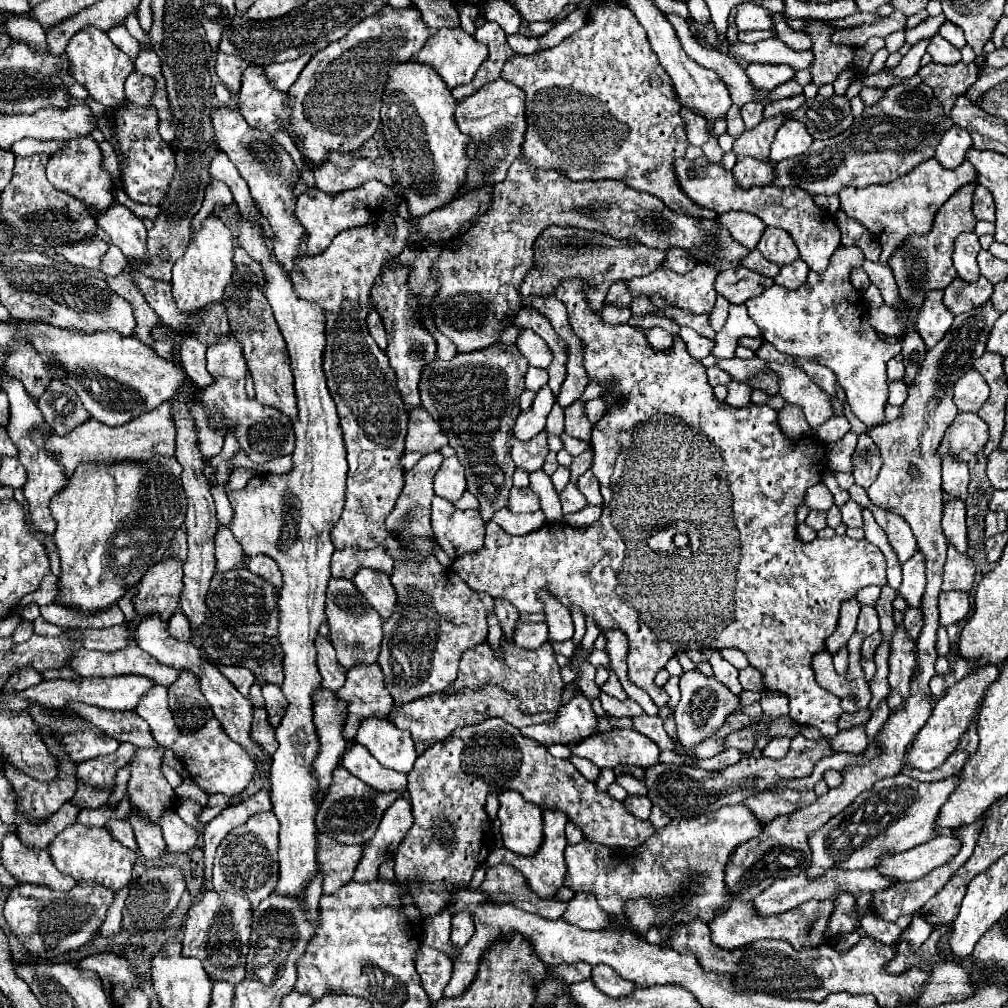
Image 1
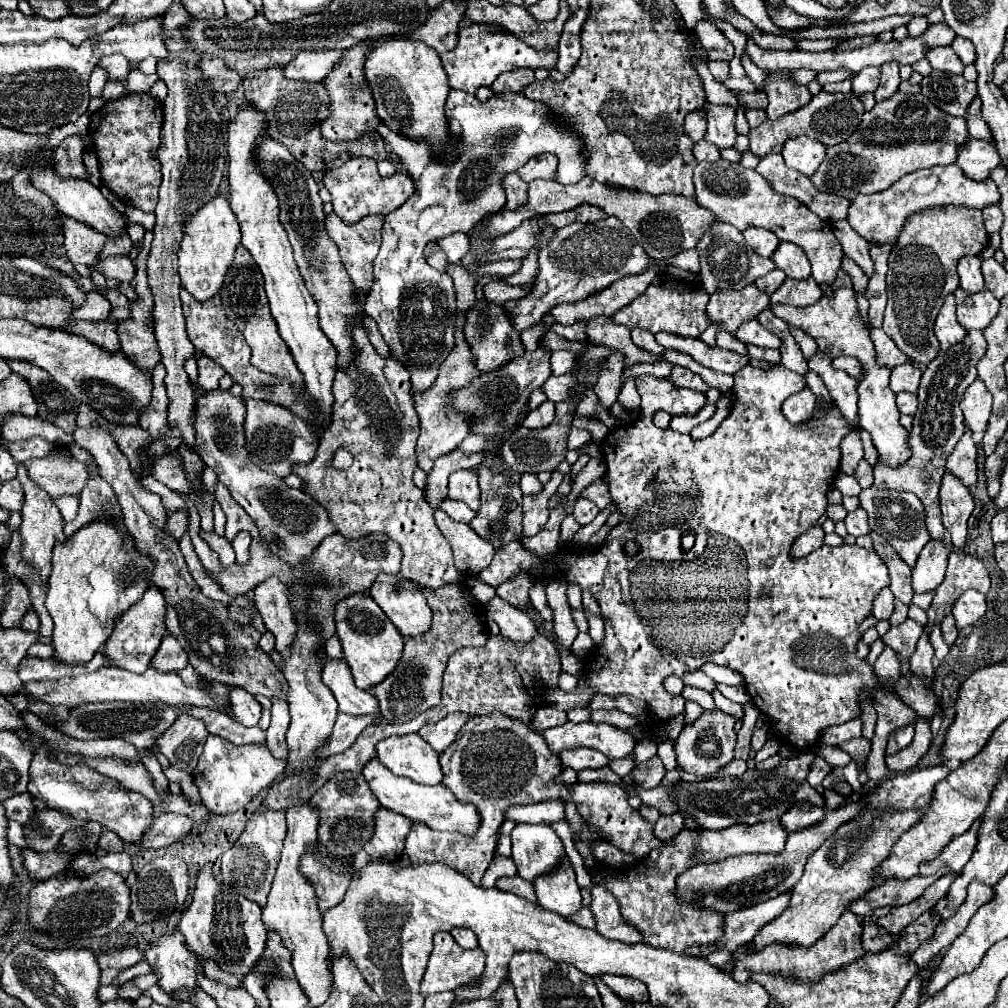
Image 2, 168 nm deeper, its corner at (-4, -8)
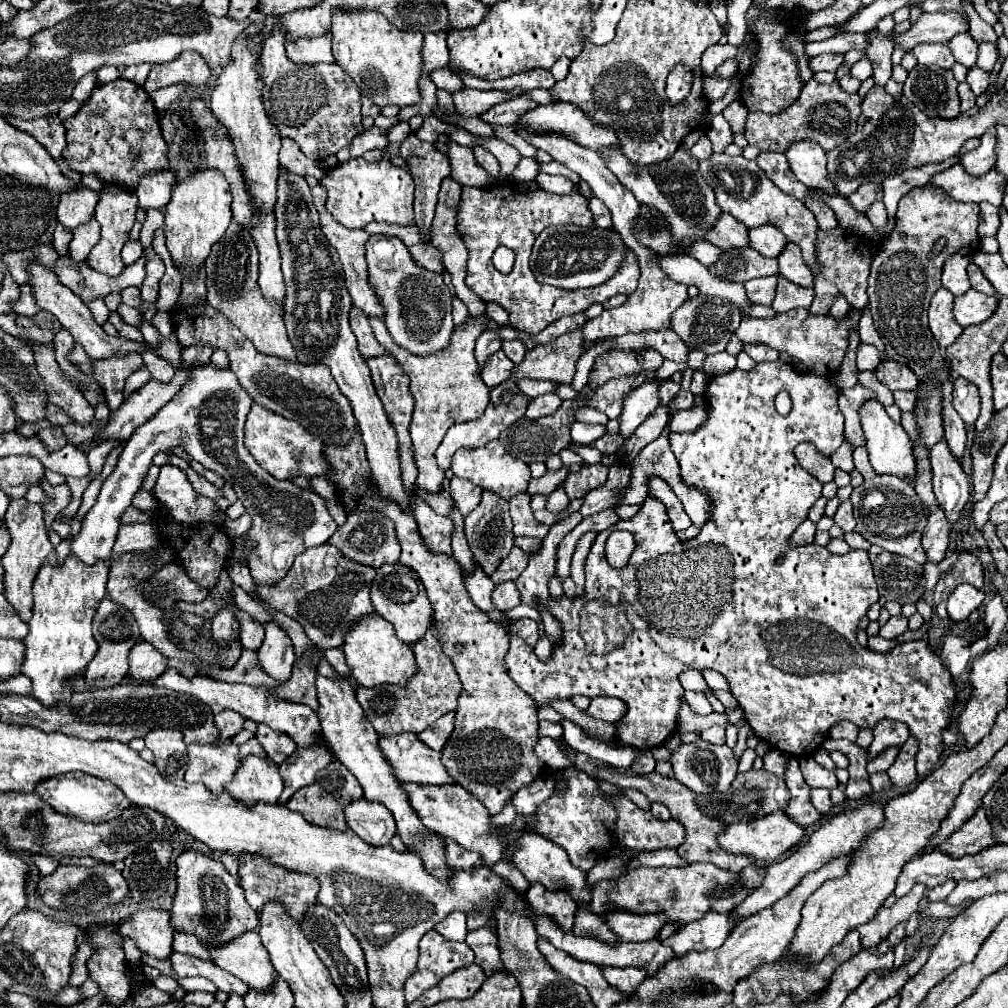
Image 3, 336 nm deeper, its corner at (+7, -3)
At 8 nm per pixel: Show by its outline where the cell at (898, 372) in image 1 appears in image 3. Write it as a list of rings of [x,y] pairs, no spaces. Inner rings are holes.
[[[891,359],[883,361],[875,369],[875,375],[891,391],[897,391],[897,389],[915,389],[917,383],[919,383],[917,375],[907,365],[899,363],[899,361],[891,361]]]

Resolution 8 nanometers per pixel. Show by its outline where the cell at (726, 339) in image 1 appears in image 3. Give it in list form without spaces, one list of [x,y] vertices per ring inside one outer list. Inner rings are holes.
[[[799,307],[799,309],[779,313],[773,319],[743,317],[735,335],[743,343],[765,343],[777,351],[787,351],[791,357],[805,363],[813,375],[827,377],[827,363],[829,363],[829,375],[831,375],[831,361],[833,361],[833,375],[839,371],[839,367],[843,363],[845,349],[847,349],[849,331],[851,331],[851,327],[855,327],[859,323],[859,315],[861,315],[861,311],[853,309],[847,319],[837,323],[829,315],[811,315],[809,309]],[[827,353],[829,353],[829,361],[827,361]]]

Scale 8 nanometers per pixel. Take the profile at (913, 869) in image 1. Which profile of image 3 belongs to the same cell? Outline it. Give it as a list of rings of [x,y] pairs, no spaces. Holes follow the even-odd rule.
[[[979,807],[967,823],[963,823],[953,835],[949,835],[947,841],[937,845],[933,851],[941,851],[949,857],[965,857],[965,855],[977,855],[985,847],[993,845],[993,835],[991,835],[991,825],[985,817],[985,811]]]

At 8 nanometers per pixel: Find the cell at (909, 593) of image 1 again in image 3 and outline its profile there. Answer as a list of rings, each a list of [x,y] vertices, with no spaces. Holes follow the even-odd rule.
[[[937,507],[929,515],[929,521],[927,521],[927,527],[923,529],[923,539],[921,539],[921,545],[925,549],[929,563],[939,563],[947,555],[949,531],[951,531],[951,525],[947,523],[947,517],[943,515],[943,511]]]

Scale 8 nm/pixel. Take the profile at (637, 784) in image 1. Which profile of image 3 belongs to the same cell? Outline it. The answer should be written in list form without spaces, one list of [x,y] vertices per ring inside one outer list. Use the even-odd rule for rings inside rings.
[[[577,753],[575,757],[575,767],[579,771],[585,771],[587,775],[591,777],[597,777],[597,779],[605,779],[609,783],[615,783],[623,789],[637,789],[641,791],[643,795],[647,795],[649,801],[657,801],[657,803],[663,803],[673,819],[677,819],[683,827],[685,827],[685,841],[683,845],[677,847],[677,853],[683,861],[687,863],[693,863],[693,861],[711,861],[715,863],[717,867],[721,869],[729,869],[729,871],[741,871],[745,865],[753,863],[755,859],[747,859],[745,855],[731,855],[731,853],[725,853],[723,849],[719,849],[717,845],[717,835],[719,831],[725,827],[723,823],[719,823],[717,819],[709,819],[709,815],[703,815],[703,811],[699,811],[699,807],[695,807],[695,799],[693,799],[693,791],[687,789],[683,783],[679,783],[677,779],[673,777],[667,777],[667,775],[661,775],[661,773],[647,773],[647,775],[635,775],[631,769],[615,769],[615,767],[609,767],[609,765],[603,765],[603,763],[597,763],[595,759],[591,759],[589,755],[583,755],[583,753]]]

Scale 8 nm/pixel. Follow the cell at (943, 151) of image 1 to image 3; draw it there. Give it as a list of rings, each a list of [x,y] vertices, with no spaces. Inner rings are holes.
[[[995,129],[987,131],[981,139],[979,145],[973,151],[967,151],[961,155],[961,165],[969,175],[983,175],[989,169],[993,169],[995,163]]]

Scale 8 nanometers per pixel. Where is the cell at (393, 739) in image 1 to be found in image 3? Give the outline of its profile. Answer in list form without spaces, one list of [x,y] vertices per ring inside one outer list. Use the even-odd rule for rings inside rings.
[[[399,733],[379,739],[379,749],[401,781],[455,783],[439,761],[439,751],[429,749],[415,733]]]

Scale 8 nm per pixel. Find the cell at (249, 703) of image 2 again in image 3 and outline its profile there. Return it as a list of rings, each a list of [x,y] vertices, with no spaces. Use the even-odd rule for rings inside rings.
[[[227,709],[227,711],[221,711],[219,715],[215,715],[215,725],[217,725],[219,731],[221,731],[219,741],[225,741],[225,739],[237,735],[237,733],[241,731],[243,723],[245,723],[245,719],[243,719],[243,715],[239,715],[237,711],[229,711],[229,709]]]

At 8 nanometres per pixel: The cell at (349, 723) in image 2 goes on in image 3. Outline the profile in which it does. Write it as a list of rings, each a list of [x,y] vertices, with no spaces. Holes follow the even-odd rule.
[[[315,741],[313,745],[301,749],[297,747],[281,765],[279,775],[285,783],[285,789],[281,793],[279,803],[287,803],[287,799],[301,787],[315,781],[315,773],[323,767],[327,767],[333,761],[333,753],[323,747],[323,743]]]

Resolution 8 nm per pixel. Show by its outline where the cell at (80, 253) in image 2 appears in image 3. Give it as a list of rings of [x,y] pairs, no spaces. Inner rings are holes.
[[[83,185],[79,191],[75,191],[71,195],[61,195],[61,201],[57,205],[57,221],[67,231],[75,231],[75,227],[91,221],[97,199],[99,199],[99,193],[83,187]]]

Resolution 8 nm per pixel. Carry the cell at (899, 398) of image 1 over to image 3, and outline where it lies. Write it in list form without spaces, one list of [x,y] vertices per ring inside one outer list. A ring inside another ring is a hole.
[[[895,391],[893,397],[895,397],[895,405],[901,411],[913,411],[913,405],[915,405],[915,393],[913,391]]]

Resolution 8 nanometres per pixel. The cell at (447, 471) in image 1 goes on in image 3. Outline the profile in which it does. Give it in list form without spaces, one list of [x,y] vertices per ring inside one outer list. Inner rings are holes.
[[[453,477],[449,481],[449,493],[451,493],[451,497],[453,497],[453,501],[455,501],[461,515],[467,515],[469,511],[473,511],[479,505],[481,491],[483,491],[481,487],[475,487],[467,479]]]

